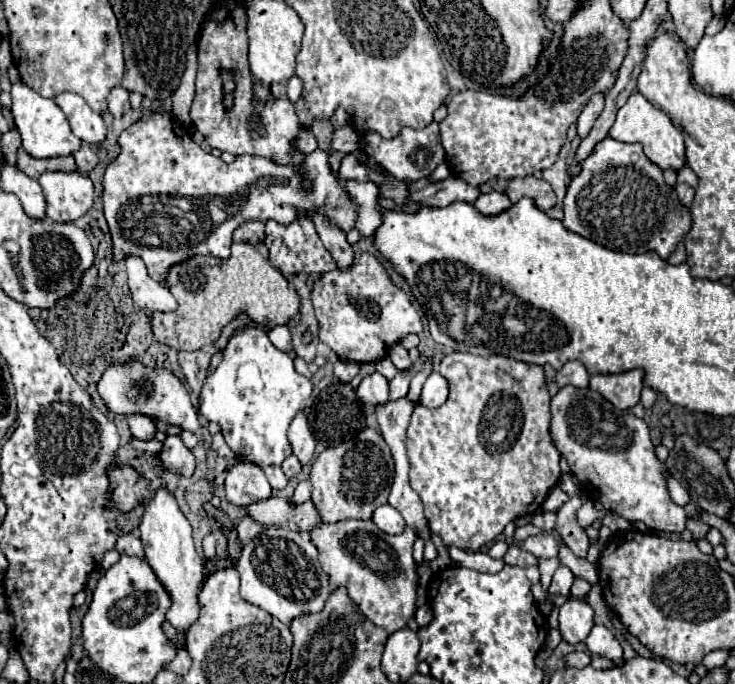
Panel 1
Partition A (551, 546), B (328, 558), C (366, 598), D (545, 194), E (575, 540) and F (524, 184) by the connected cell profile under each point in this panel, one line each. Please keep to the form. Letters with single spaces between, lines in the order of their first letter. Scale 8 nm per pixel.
A
B C
D F
E

